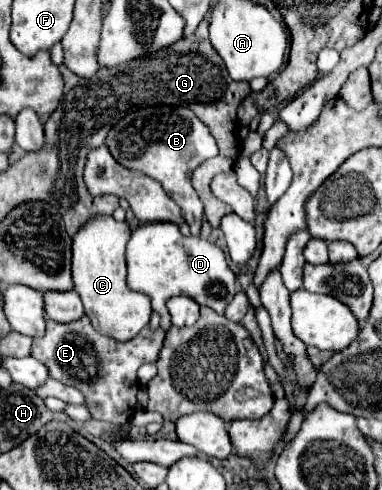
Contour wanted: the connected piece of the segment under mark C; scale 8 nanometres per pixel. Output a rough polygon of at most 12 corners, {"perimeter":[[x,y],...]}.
{"perimeter":[[88,218],[72,284],[100,334],[134,338],[152,312],[126,286],[130,226]]}

